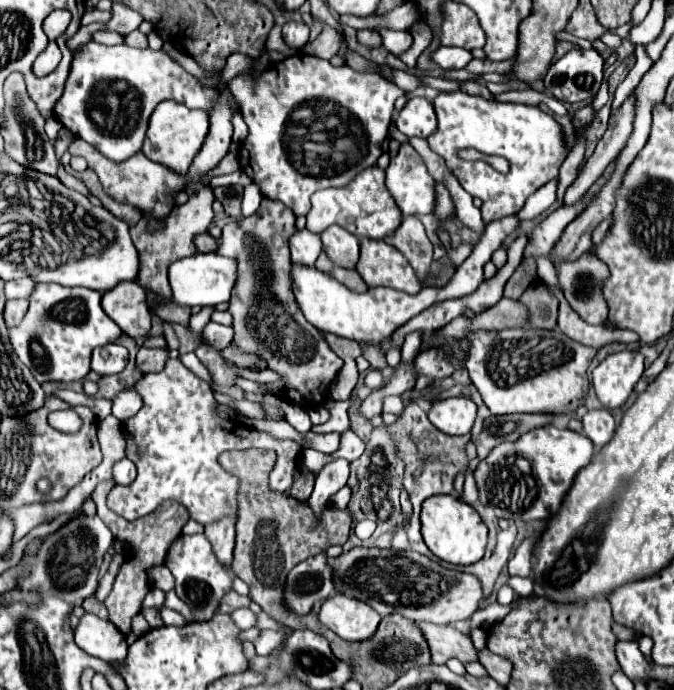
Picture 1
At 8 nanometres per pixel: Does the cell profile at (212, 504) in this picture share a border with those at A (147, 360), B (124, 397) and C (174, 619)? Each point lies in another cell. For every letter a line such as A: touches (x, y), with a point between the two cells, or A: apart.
A: touches (156, 371)
B: touches (139, 408)
C: apart

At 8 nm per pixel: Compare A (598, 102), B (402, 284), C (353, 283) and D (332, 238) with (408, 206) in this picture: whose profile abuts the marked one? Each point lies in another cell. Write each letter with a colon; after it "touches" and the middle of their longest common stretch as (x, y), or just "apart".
A: apart
B: apart
C: apart
D: apart

